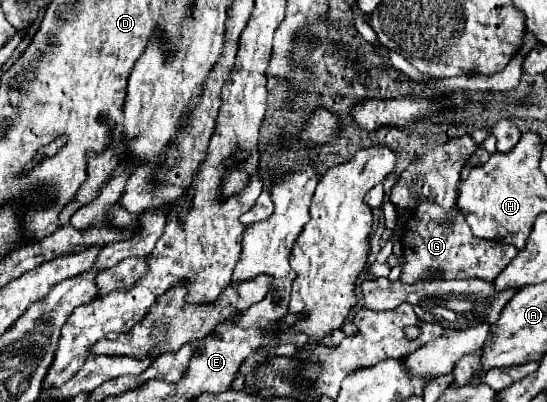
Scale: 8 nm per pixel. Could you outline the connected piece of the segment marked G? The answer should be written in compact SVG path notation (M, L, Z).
M422 202L422 206L418 206L418 210L414 212L414 218L406 222L406 234L402 234L400 238L406 260L402 264L402 282L414 284L432 280L434 274L442 274L442 278L480 278L492 282L518 254L514 246L474 238L466 224L466 218L456 218L452 226L446 226L442 218L444 214L442 210L438 210L438 206L434 206L434 202Z

